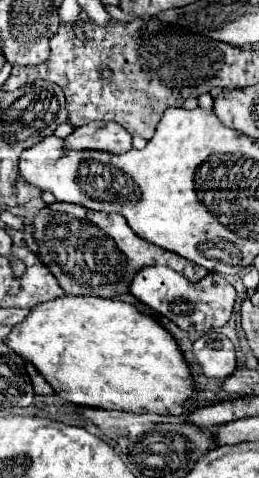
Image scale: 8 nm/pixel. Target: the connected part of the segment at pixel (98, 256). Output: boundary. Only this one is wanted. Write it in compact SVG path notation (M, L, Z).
M72 203L44 207L34 219L34 239L40 247L42 263L68 295L116 297L128 293L132 277L144 265L168 265L170 257L174 257L174 269L190 281L198 281L208 273L204 267L140 239L120 213L100 213Z

